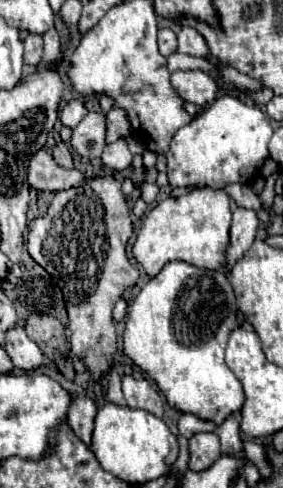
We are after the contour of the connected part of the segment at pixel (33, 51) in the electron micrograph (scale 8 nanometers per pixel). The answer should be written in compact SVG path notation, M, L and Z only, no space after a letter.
M29 35L25 39L25 63L37 65L43 55L43 37L41 35Z

